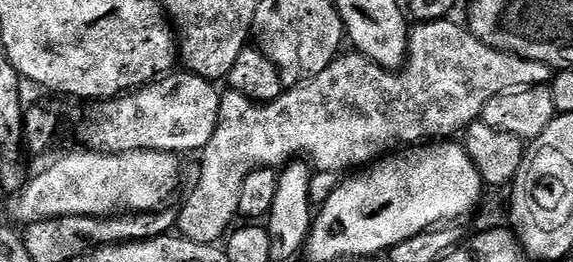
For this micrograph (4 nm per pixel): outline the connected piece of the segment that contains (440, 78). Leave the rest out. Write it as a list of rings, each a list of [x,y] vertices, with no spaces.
[[[446,17],[434,19],[430,23],[419,22],[418,28],[415,26],[410,32],[406,62],[397,71],[389,71],[357,53],[342,53],[331,61],[324,73],[299,83],[297,87],[283,90],[282,95],[271,103],[257,103],[239,91],[223,90],[216,133],[212,133],[212,141],[208,141],[208,145],[200,152],[202,168],[198,171],[198,184],[191,189],[178,215],[177,230],[181,238],[217,244],[239,218],[240,188],[244,186],[244,177],[248,177],[252,169],[278,169],[295,157],[309,161],[314,171],[346,173],[351,169],[362,169],[387,153],[423,141],[442,141],[457,136],[481,116],[484,105],[488,105],[488,100],[496,97],[496,93],[528,85],[549,84],[552,69],[548,65],[492,49],[463,24],[461,27],[458,23],[450,22],[454,21]]]

